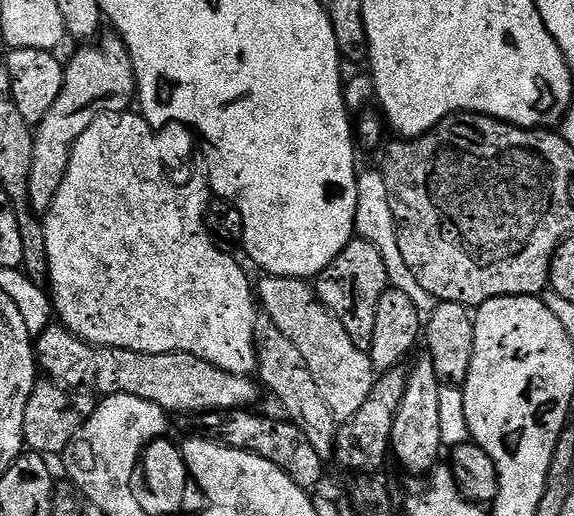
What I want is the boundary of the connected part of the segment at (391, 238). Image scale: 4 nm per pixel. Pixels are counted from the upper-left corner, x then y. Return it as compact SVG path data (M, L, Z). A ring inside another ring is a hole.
M361 170L357 174L356 180L358 181L356 235L370 241L370 245L374 245L374 249L378 249L378 253L382 253L382 259L386 261L388 282L395 290L406 293L406 297L410 297L410 301L414 301L414 305L422 313L435 311L438 300L430 293L426 293L426 289L422 289L422 285L418 285L418 281L414 281L414 273L410 273L410 265L406 265L405 259L402 258L402 249L398 249L396 222L394 213L390 210L390 193L386 193L383 170Z

